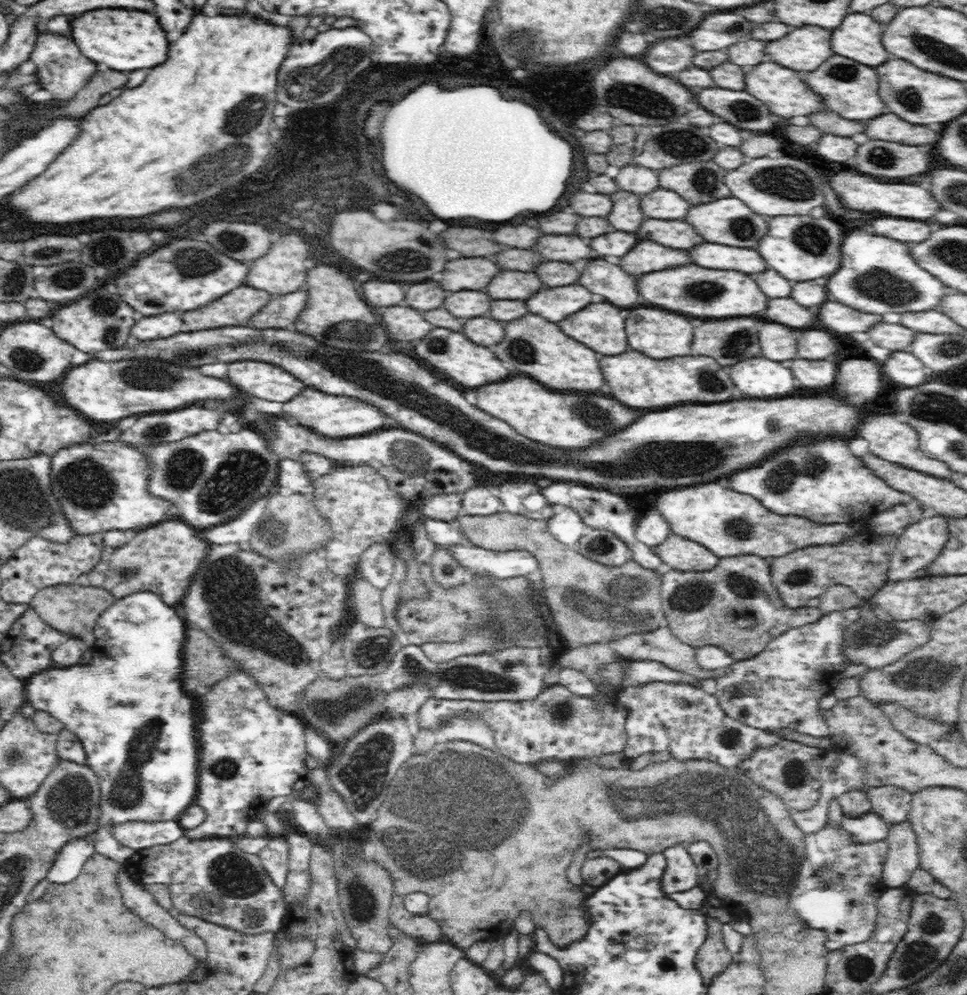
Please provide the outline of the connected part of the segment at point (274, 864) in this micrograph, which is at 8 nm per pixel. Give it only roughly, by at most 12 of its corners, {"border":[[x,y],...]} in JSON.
{"border":[[274,838],[258,854],[268,877],[282,890],[290,847]]}

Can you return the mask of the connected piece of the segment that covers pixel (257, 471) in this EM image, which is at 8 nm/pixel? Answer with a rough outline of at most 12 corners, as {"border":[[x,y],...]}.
{"border":[[254,428],[143,447],[184,522],[228,522],[273,493]]}

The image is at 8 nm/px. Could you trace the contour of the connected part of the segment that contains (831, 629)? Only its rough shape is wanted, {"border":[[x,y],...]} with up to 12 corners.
{"border":[[879,606],[791,628],[713,694],[768,733],[831,736],[820,700],[870,671],[844,654]]}

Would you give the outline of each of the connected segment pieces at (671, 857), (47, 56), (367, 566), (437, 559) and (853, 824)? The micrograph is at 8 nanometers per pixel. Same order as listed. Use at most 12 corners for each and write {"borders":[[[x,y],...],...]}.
{"borders":[[[690,842],[664,850],[669,895],[701,884],[702,871],[688,852]],[[38,34],[37,83],[71,100],[98,74],[72,38]],[[388,541],[371,544],[358,574],[381,591],[390,584],[396,554]],[[440,547],[431,560],[434,580],[444,588],[469,584],[466,569]],[[872,812],[844,815],[843,830],[855,844],[886,840],[889,828]]]}

